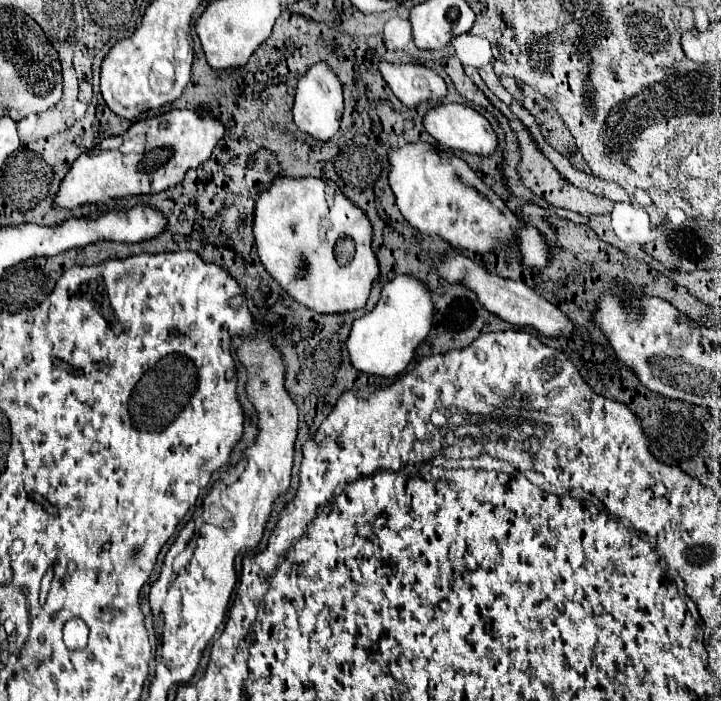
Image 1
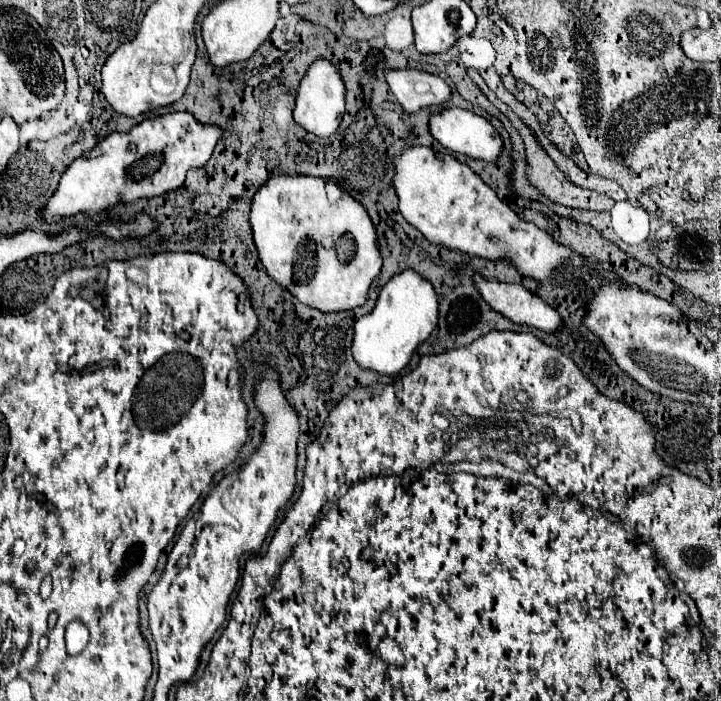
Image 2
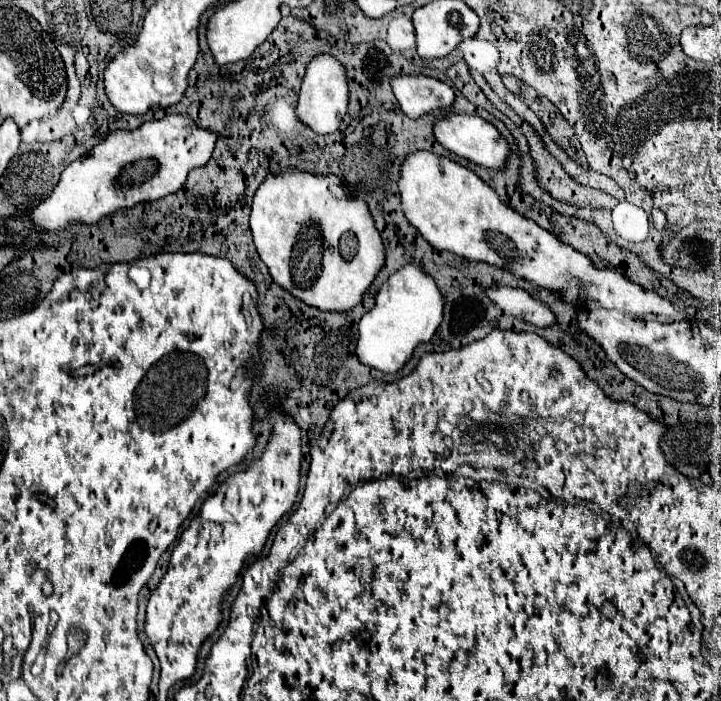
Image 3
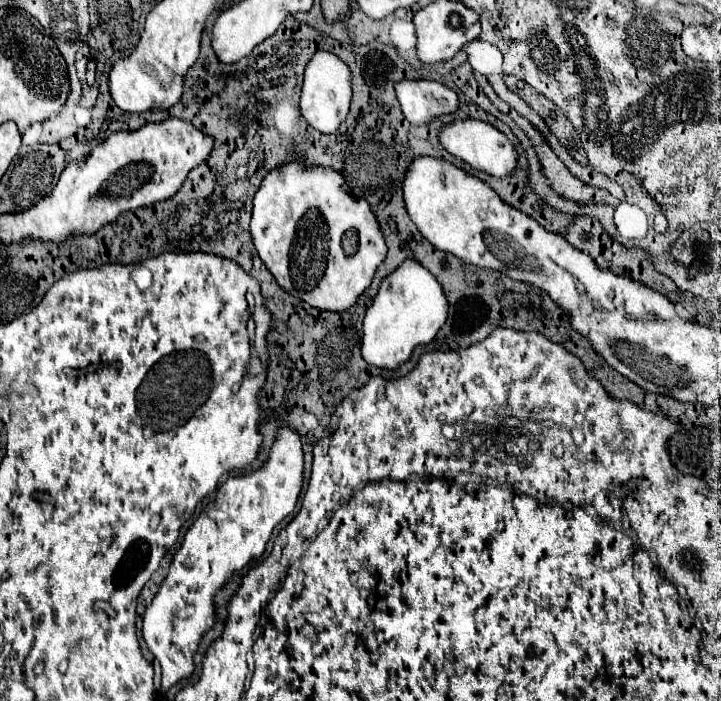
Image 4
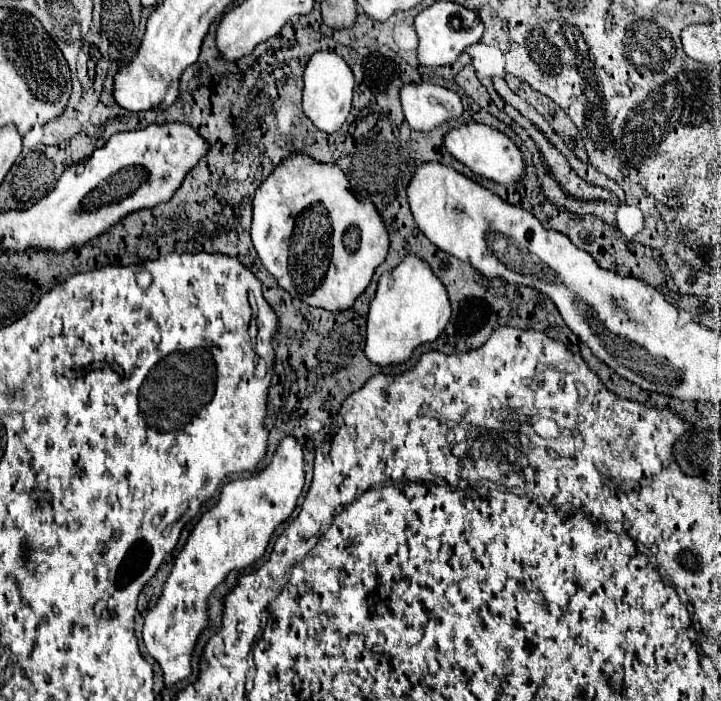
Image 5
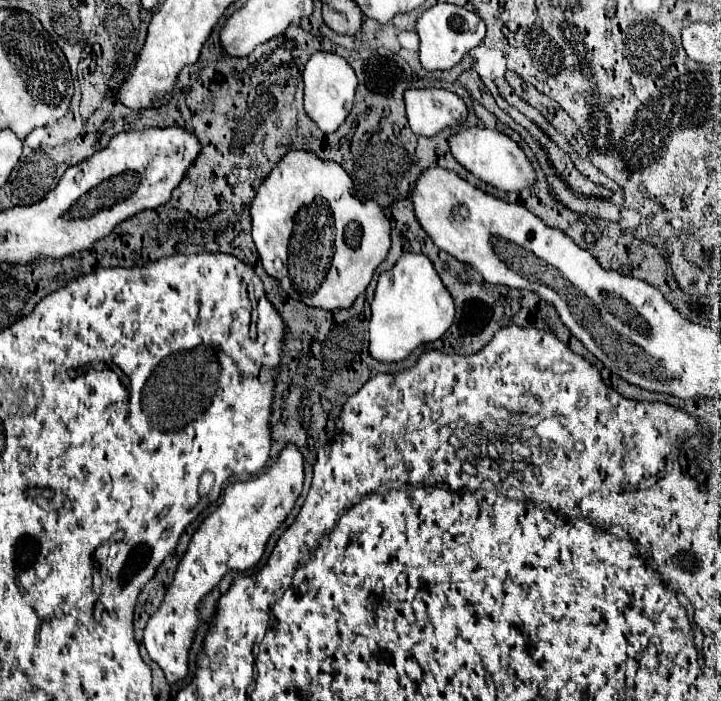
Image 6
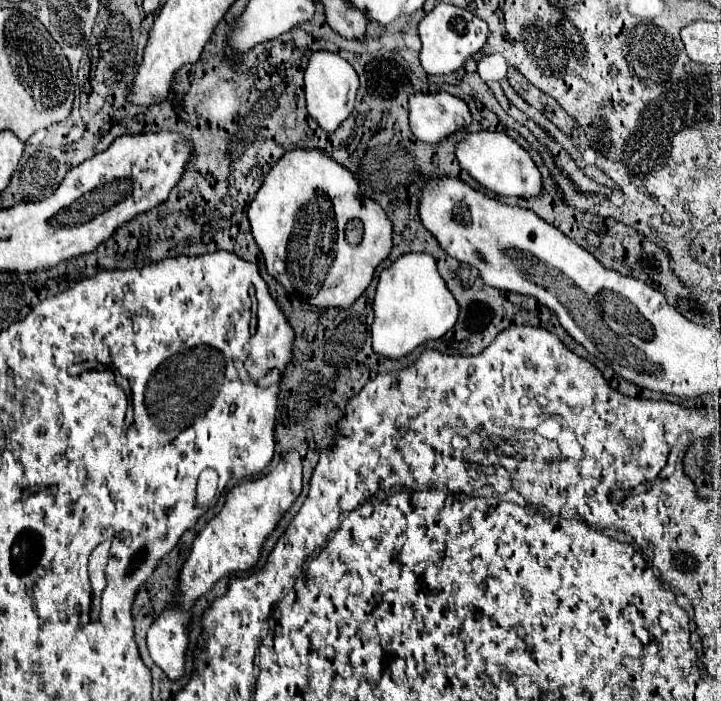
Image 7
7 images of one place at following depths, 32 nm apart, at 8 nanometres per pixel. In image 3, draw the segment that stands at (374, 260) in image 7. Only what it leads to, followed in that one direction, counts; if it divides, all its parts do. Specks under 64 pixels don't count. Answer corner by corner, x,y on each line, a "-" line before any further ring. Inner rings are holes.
298,168
268,174
254,194
250,230
272,278
294,298
320,310
344,312
358,306
384,264
384,244
368,204
348,196
344,182
334,174
314,174
-
346,230
358,238
358,252
352,260
344,260
338,246

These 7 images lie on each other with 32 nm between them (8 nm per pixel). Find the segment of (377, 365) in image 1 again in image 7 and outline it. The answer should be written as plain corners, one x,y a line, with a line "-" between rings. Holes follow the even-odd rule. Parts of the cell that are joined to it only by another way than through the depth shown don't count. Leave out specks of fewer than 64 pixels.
408,252
400,256
390,268
384,268
378,280
378,290
374,296
374,324
372,324
372,348
388,358
402,358
416,346
442,338
458,322
458,302
442,280
436,260
426,252

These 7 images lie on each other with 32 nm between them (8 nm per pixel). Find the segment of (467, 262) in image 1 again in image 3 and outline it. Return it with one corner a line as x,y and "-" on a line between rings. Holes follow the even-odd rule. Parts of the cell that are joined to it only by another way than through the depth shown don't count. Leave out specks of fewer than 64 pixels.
492,288
488,290
488,296
494,300
494,304
504,310
510,316
524,318
526,322
532,322
536,326
552,326
554,314
548,306
544,306
540,300
534,300
528,292
516,290
516,288

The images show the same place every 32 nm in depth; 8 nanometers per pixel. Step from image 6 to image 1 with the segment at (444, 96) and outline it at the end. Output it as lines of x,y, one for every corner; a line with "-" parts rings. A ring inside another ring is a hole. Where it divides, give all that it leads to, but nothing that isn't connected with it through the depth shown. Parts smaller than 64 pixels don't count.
380,64
382,78
392,88
394,96
410,110
424,102
440,104
448,94
446,82
430,68
418,64

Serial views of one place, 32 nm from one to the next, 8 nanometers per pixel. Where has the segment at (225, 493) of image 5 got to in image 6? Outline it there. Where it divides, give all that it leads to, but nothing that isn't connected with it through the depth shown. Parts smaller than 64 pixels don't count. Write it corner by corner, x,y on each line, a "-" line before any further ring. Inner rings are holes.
288,446
282,450
278,460
272,464
272,468
268,468
266,474
228,486
224,490
224,500
220,508
212,512
192,536
192,542
182,562
178,564
174,582
168,588
162,606
156,614
150,616
144,630
146,650
150,658
164,670
170,684
188,674
188,650
198,626
198,602
222,580
226,572
244,572
256,566
256,562
264,554
266,540
280,526
280,522
298,500
302,484
302,454
296,446

